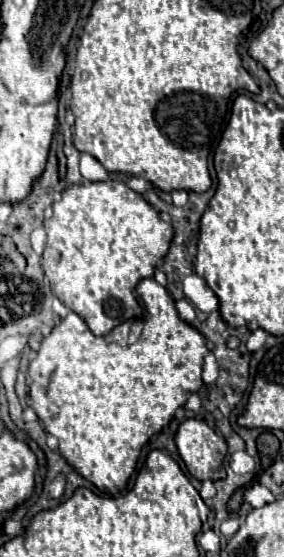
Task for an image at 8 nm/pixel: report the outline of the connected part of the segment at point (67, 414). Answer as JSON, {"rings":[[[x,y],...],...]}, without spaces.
{"rings":[[[153,277],[137,285],[137,297],[143,303],[143,331],[133,345],[127,343],[129,323],[121,323],[111,333],[97,337],[77,313],[69,313],[41,341],[37,355],[29,363],[29,375],[33,379],[29,385],[29,399],[33,411],[45,425],[45,431],[59,439],[59,453],[71,469],[107,495],[117,496],[127,487],[141,447],[173,419],[189,393],[197,393],[203,385],[201,367],[207,353],[205,337],[179,319],[175,301]]]}

